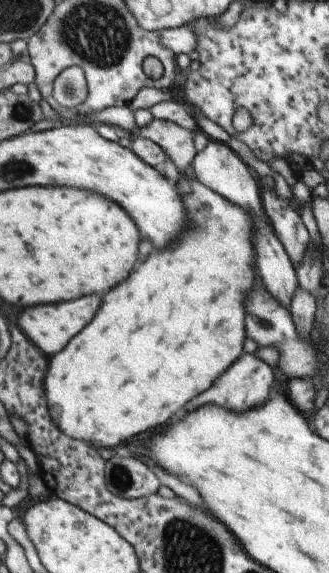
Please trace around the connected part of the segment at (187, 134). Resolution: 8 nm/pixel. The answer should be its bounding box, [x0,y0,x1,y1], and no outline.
[135,118,197,176]

